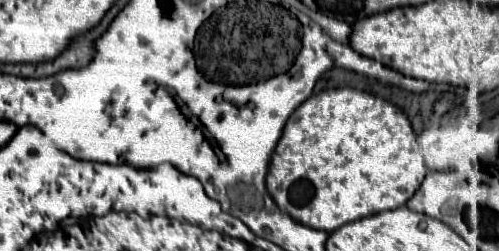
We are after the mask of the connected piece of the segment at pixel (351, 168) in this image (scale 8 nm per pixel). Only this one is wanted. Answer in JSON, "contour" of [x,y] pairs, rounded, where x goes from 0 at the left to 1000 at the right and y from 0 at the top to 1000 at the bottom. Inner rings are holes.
{"contour":[[[661,351],[609,398],[577,470],[533,749],[589,876],[665,924],[693,884],[810,821],[850,701],[842,574],[798,422],[713,351]]]}

